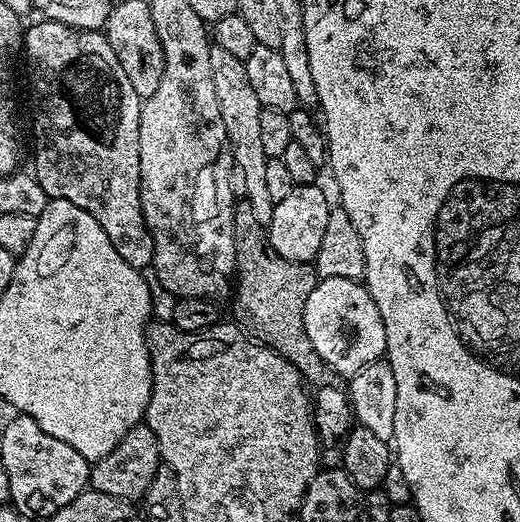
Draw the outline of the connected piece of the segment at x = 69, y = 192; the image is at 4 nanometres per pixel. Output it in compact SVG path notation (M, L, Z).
M37 20L36 25L27 25L23 34L22 56L27 57L27 85L31 88L31 101L35 104L35 110L31 113L31 129L35 132L35 169L33 176L40 187L45 191L48 199L65 199L73 203L73 207L81 207L81 211L89 211L97 223L101 223L101 231L109 235L109 243L117 247L117 255L129 263L129 267L143 271L151 265L153 259L153 235L145 223L145 215L141 207L141 195L139 194L139 111L141 108L140 90L129 83L129 75L125 75L125 67L121 67L116 46L110 45L102 36L102 32L75 29L65 23Z

